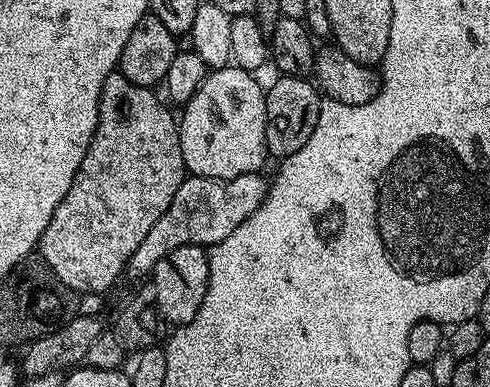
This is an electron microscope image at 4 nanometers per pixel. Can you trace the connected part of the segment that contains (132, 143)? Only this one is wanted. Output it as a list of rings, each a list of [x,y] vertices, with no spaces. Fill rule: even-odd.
[[[120,71],[113,72],[107,78],[107,82],[103,82],[103,94],[99,98],[99,122],[93,135],[93,141],[83,158],[81,169],[77,171],[77,177],[71,186],[71,190],[67,190],[63,202],[59,202],[51,222],[47,222],[47,230],[43,230],[39,245],[40,259],[47,262],[47,266],[57,275],[59,282],[67,285],[72,292],[78,294],[84,294],[84,292],[105,292],[120,278],[121,272],[123,276],[123,273],[128,269],[130,258],[135,254],[135,250],[139,249],[140,242],[150,233],[151,226],[155,225],[159,218],[163,217],[163,212],[167,210],[167,206],[171,206],[171,198],[175,198],[175,190],[179,190],[179,186],[185,181],[187,173],[185,163],[183,162],[181,129],[178,117],[176,115],[172,116],[169,113],[170,105],[164,99],[161,101],[155,93],[156,91],[153,88],[135,86],[135,82],[131,82],[127,77],[121,75]]]

